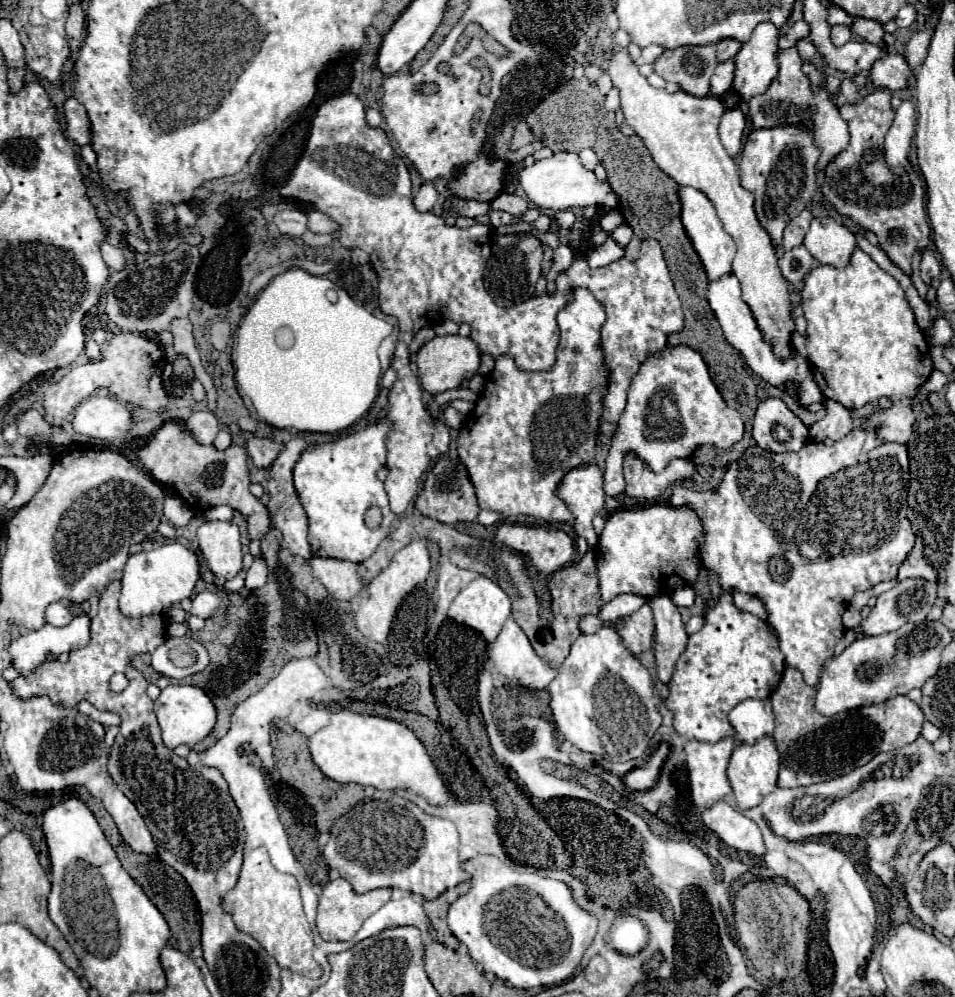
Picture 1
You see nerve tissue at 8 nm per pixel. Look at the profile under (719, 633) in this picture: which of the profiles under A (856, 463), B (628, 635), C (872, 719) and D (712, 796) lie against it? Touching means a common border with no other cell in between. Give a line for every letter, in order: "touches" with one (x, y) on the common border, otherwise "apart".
A: touches (777, 640)
B: apart
C: touches (779, 682)
D: touches (710, 742)

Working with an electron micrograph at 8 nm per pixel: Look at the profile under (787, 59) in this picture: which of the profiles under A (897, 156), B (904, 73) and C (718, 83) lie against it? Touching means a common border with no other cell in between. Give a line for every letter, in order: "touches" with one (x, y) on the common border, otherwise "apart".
A: apart
B: apart
C: apart

